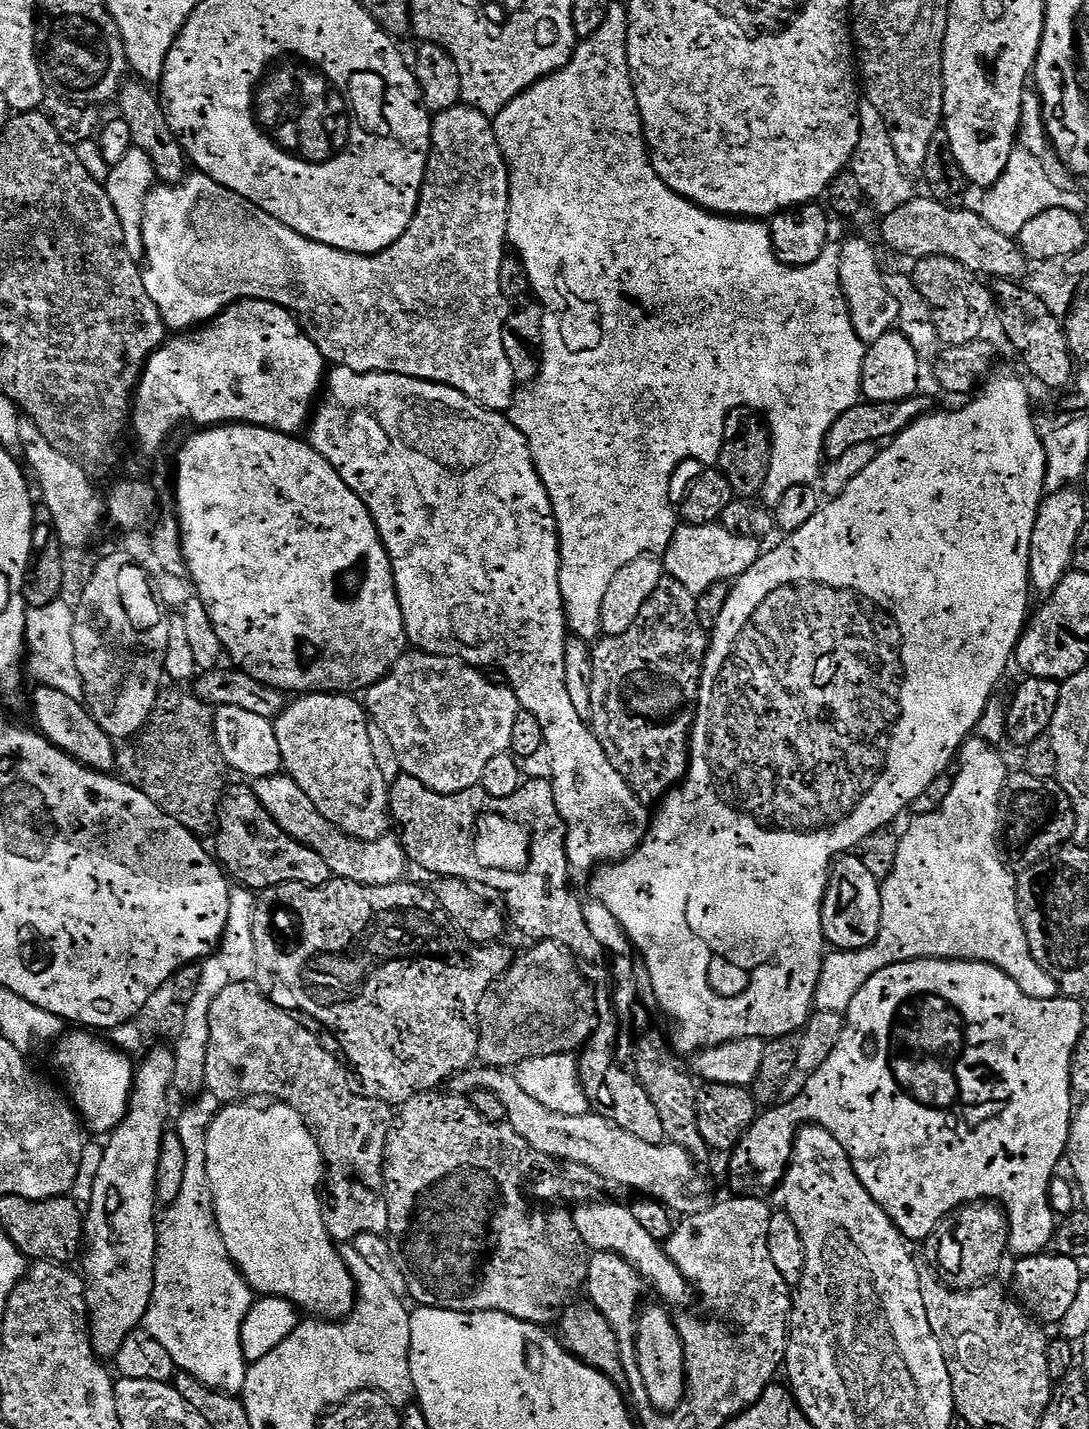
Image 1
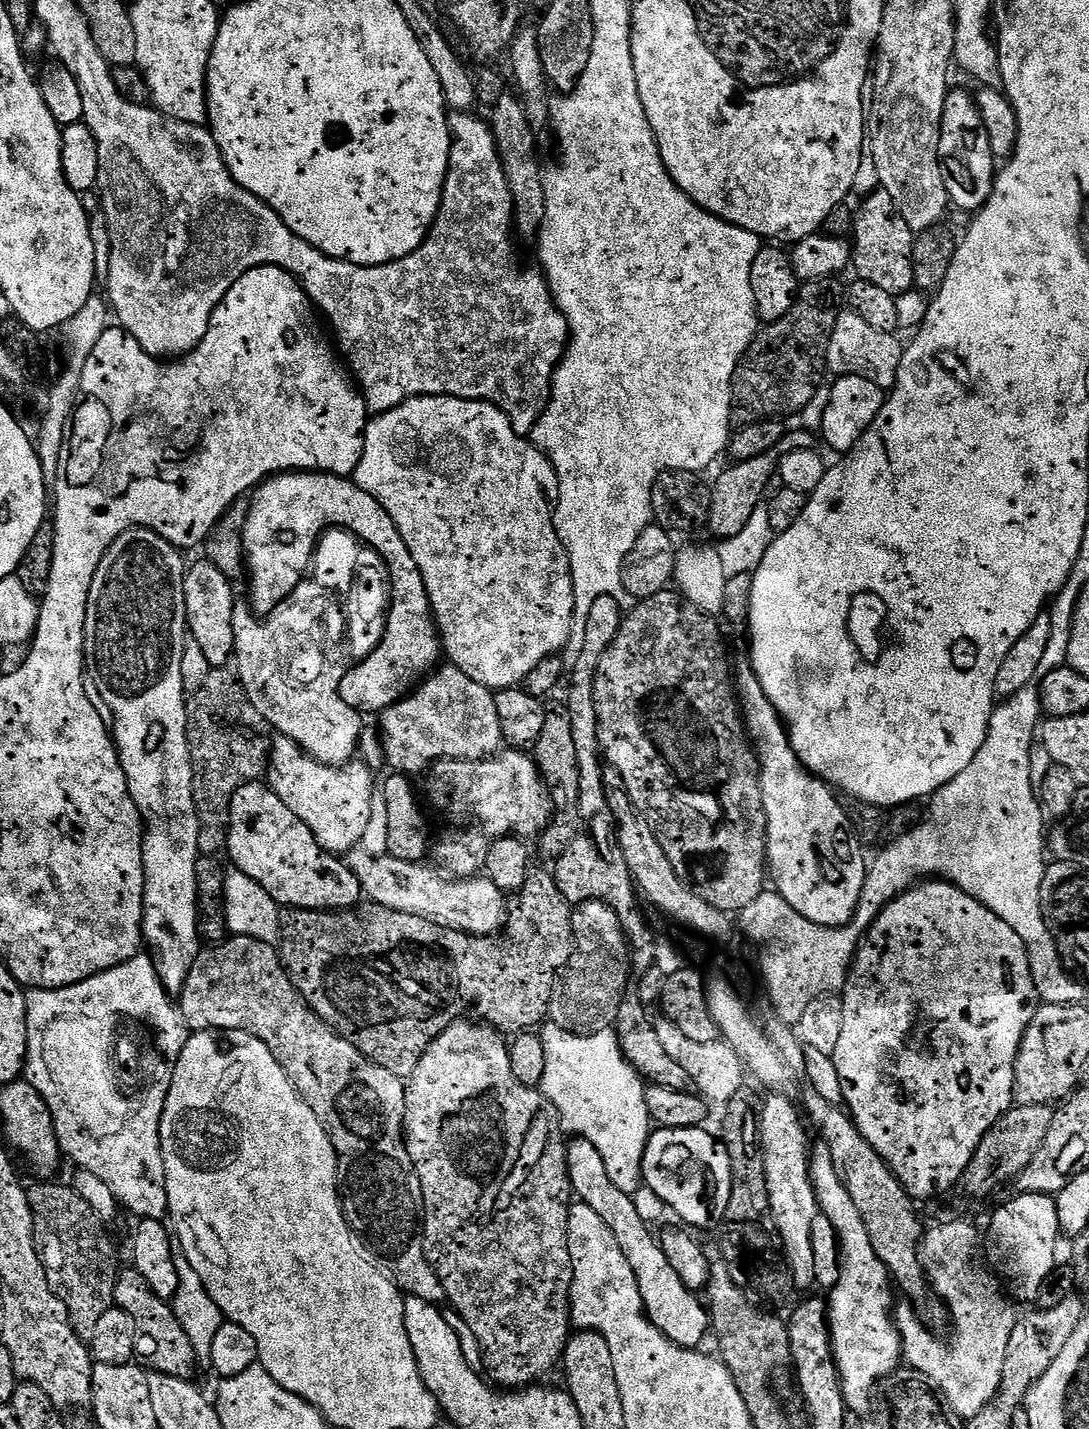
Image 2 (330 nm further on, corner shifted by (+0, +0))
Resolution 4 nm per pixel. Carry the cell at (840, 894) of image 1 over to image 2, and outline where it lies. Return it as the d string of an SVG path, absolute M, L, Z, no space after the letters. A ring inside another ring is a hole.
M751 666L739 669L734 680L738 689L738 703L744 718L744 730L748 734L756 761L760 763L760 789L762 802L768 819L768 863L770 876L776 879L775 891L780 893L802 918L810 918L810 922L821 924L823 928L842 928L852 920L854 910L858 906L858 898L862 898L862 886L866 882L869 861L864 860L865 845L861 844L848 815L844 813L843 803L824 781L813 776L794 754L788 730L784 727L778 710L766 698L766 690L762 690L762 682L756 677Z

